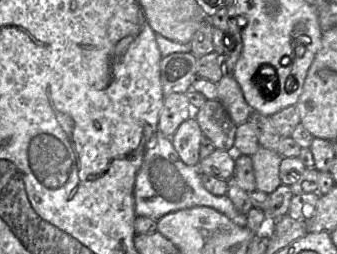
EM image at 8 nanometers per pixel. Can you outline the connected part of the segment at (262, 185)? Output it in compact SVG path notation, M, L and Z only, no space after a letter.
M262 146L251 155L257 190L270 194L282 183L279 176L282 158L278 152Z

